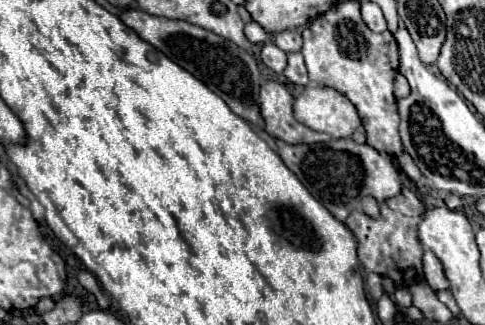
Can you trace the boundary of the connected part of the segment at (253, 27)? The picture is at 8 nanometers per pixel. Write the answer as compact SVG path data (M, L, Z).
M253 20L245 26L245 36L247 36L247 40L249 40L251 44L259 44L259 42L265 42L265 40L269 38L267 32L263 30L263 26L257 24L257 22L253 22Z

